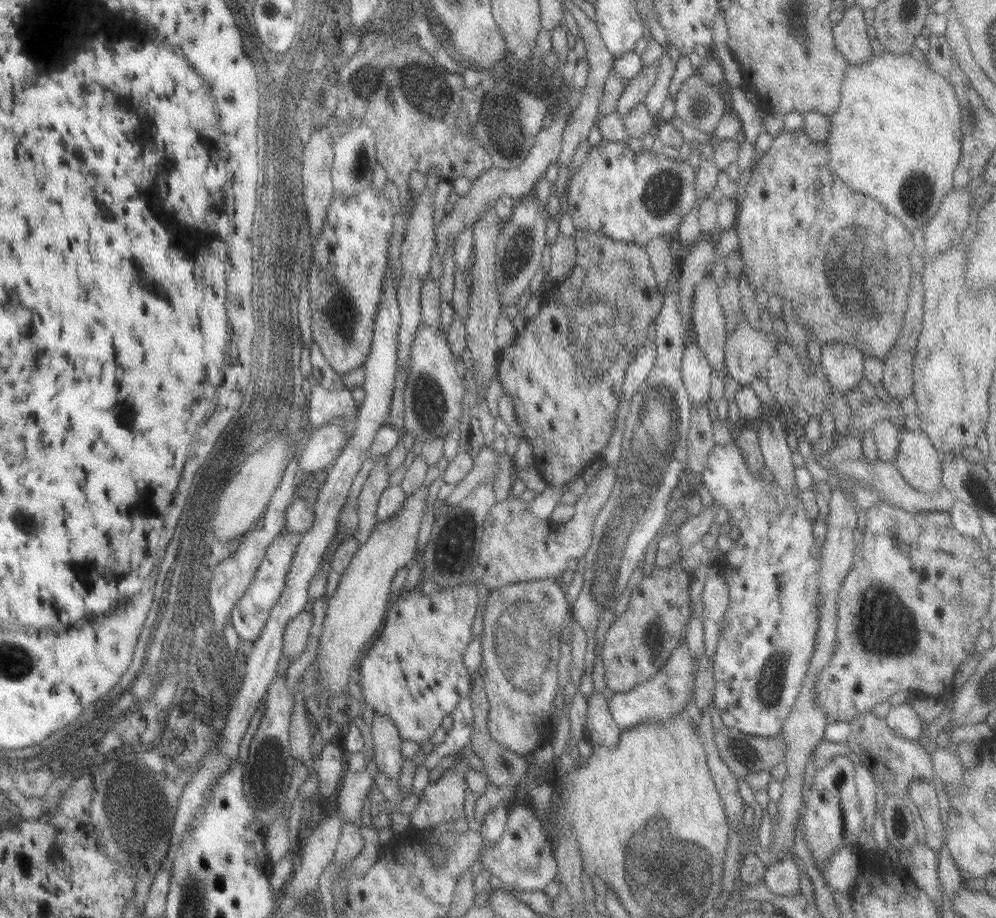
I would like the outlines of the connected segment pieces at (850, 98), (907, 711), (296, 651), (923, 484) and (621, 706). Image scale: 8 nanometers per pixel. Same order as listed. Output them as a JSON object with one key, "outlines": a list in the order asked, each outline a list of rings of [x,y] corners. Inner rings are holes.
{"outlines":[[[[884,50],[879,55],[871,54],[863,64],[846,67],[843,81],[841,81],[839,98],[839,104],[835,107],[835,111],[828,116],[827,135],[823,140],[828,152],[827,169],[845,187],[851,188],[851,191],[871,196],[873,200],[877,200],[885,208],[885,211],[899,219],[910,232],[920,231],[939,207],[943,196],[954,188],[952,174],[959,163],[961,152],[961,110],[959,110],[959,102],[954,94],[954,88],[942,76],[929,70],[925,63],[913,60],[908,52]]],[[[907,703],[891,706],[883,717],[883,722],[887,724],[889,730],[892,730],[901,738],[921,740],[921,719],[919,719],[917,713]]],[[[304,611],[299,612],[286,623],[282,632],[281,654],[288,657],[288,660],[299,657],[303,652],[311,626],[312,614]]],[[[903,429],[898,434],[895,468],[914,490],[928,494],[941,486],[940,460],[923,431]]],[[[684,639],[669,653],[663,666],[651,675],[645,682],[634,686],[624,693],[613,693],[607,700],[608,711],[620,731],[625,731],[645,723],[663,723],[673,713],[682,712],[687,701],[693,696],[693,677],[691,669],[695,660],[687,651]]]]}

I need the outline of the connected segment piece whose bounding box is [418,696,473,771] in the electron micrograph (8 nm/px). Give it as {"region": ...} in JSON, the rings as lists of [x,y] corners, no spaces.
{"region":[[[468,696],[459,699],[459,702],[451,711],[450,717],[452,726],[447,732],[441,734],[439,745],[435,745],[429,754],[418,761],[428,771],[434,767],[437,768],[441,758],[455,754],[466,747],[470,741],[471,731],[473,730],[473,714]]]}

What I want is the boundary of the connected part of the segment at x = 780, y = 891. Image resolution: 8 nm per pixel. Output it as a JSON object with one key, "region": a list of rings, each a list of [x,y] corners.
{"region":[[[789,853],[784,858],[767,865],[762,876],[766,889],[777,896],[800,894],[798,869],[802,868],[798,858]]]}

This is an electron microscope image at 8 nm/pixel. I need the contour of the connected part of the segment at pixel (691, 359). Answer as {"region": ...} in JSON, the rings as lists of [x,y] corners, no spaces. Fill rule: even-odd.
{"region":[[[692,343],[685,345],[680,358],[680,379],[690,404],[704,404],[712,375],[701,349]]]}

